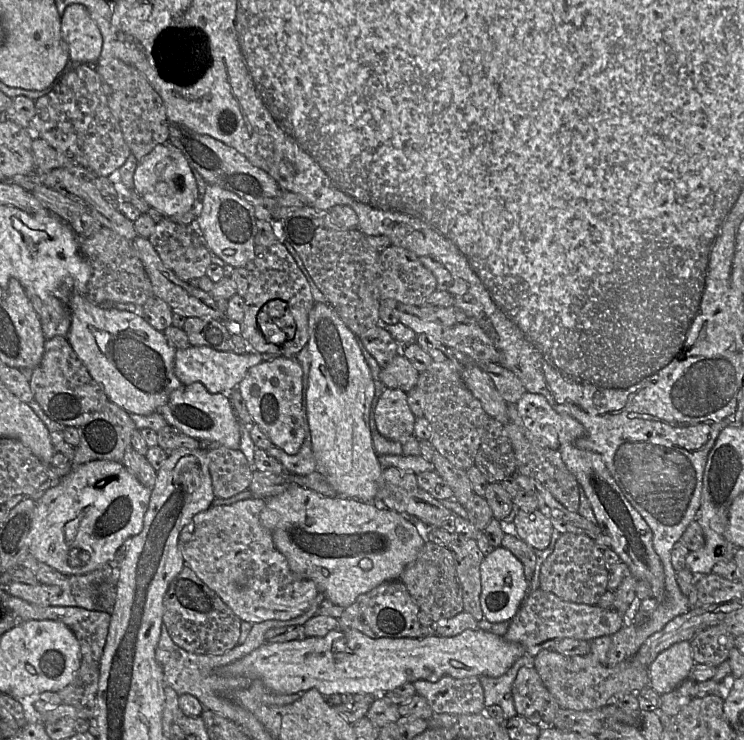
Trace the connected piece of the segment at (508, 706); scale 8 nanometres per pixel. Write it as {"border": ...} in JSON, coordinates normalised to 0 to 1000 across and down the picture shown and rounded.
{"border":[[[704,884],[671,915],[645,915],[651,934],[651,951],[653,955],[671,953],[677,962],[679,973],[695,966],[688,942],[688,928],[695,909],[702,901],[716,901],[718,888]]]}

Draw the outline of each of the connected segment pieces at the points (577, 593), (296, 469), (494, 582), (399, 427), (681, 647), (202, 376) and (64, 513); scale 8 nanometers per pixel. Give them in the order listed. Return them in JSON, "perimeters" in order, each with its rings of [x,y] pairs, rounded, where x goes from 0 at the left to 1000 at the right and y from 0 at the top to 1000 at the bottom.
{"perimeters":[[[[757,720],[727,766],[724,796],[758,812],[801,818],[816,799],[817,781],[819,772],[810,755],[810,745],[801,738],[798,728],[782,722]]],[[[410,561],[409,580],[410,593],[399,614],[388,615],[382,608],[370,603],[356,608],[362,616],[368,618],[378,624],[387,639],[414,642],[425,636],[425,622],[419,607],[418,582]]],[[[672,738],[651,753],[645,776],[645,814],[651,838],[660,842],[687,839],[708,807],[710,784],[704,777],[703,762],[683,742]]],[[[516,524],[503,553],[507,581],[516,591],[540,600],[556,588],[559,564],[548,546],[547,531],[539,526]]],[[[927,866],[905,870],[872,900],[874,928],[887,939],[902,935],[927,915],[933,899]]],[[[255,468],[237,474],[234,504],[246,520],[269,516],[282,531],[308,532],[312,527],[319,526],[333,499],[352,488],[352,480],[344,474],[320,480],[312,474],[292,474],[278,468]]],[[[125,622],[105,630],[48,677],[38,722],[39,747],[90,778],[112,777],[145,762],[164,735],[190,719],[203,664],[163,624]]]]}

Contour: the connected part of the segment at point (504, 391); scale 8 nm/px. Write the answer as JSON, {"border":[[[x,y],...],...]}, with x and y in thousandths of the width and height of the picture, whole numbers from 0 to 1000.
{"border":[[[640,491],[661,514],[665,524],[683,546],[692,546],[708,530],[699,512],[671,491]]]}

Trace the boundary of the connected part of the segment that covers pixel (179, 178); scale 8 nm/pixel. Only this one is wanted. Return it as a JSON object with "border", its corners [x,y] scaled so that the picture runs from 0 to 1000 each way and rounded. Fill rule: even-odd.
{"border":[[[230,193],[210,197],[185,219],[180,234],[180,257],[202,280],[226,293],[241,292],[258,284],[266,270],[265,247],[257,224],[245,205]]]}

